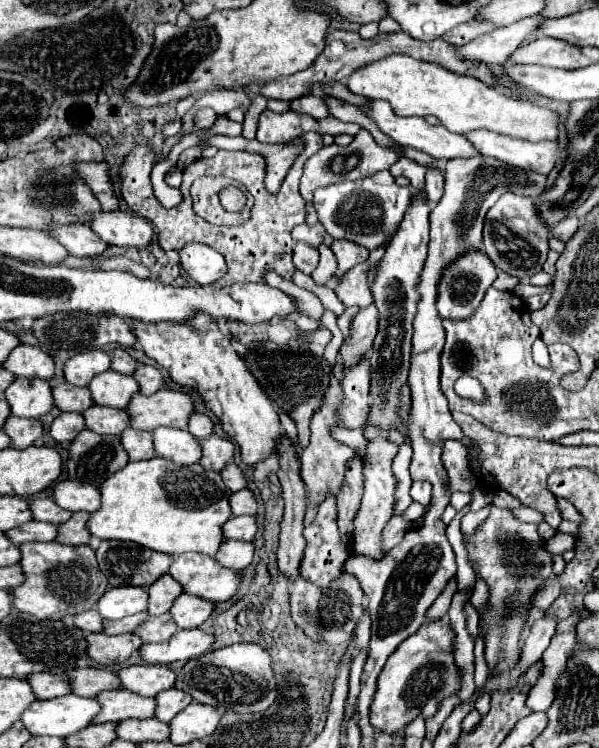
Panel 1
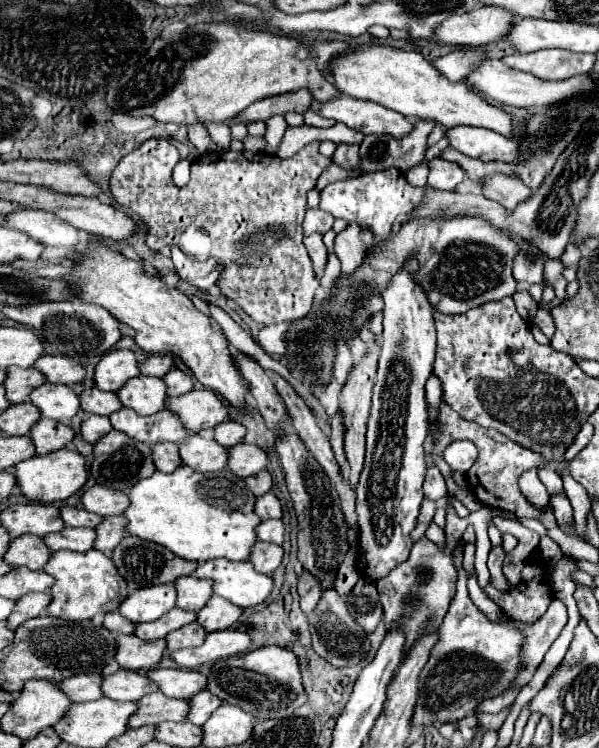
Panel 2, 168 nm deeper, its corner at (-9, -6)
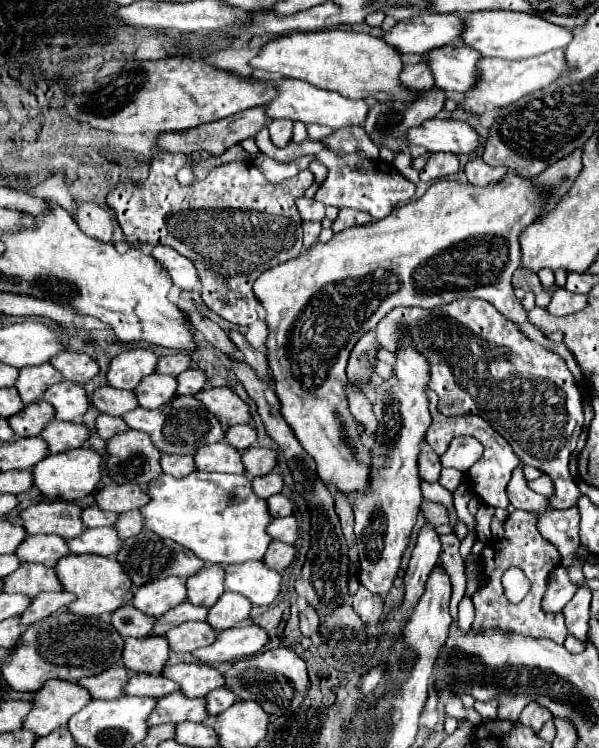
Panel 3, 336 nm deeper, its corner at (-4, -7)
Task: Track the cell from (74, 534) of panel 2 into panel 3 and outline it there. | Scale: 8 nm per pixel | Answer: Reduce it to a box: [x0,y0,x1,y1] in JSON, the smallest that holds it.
[68,527,122,557]

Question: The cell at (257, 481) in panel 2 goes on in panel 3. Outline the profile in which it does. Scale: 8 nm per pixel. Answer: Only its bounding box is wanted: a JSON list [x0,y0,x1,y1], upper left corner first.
[252,469,284,499]

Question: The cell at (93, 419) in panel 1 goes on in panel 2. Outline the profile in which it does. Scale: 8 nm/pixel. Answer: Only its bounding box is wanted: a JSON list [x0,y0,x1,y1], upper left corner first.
[109,408,189,446]

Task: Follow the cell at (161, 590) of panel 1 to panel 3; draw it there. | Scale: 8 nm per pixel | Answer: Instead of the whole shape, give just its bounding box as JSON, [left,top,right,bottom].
[186,565,224,607]

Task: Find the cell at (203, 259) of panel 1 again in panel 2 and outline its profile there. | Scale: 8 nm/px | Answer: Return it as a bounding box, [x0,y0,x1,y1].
[171,246,223,290]

